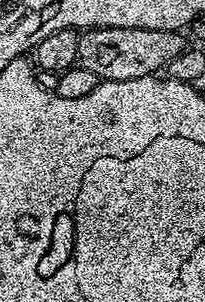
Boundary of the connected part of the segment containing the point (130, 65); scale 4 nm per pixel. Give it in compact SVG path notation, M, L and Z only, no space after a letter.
M91 27L79 34L78 63L96 73L100 81L136 81L136 77L157 76L181 51L187 50L182 31L164 29L128 29L127 27Z

